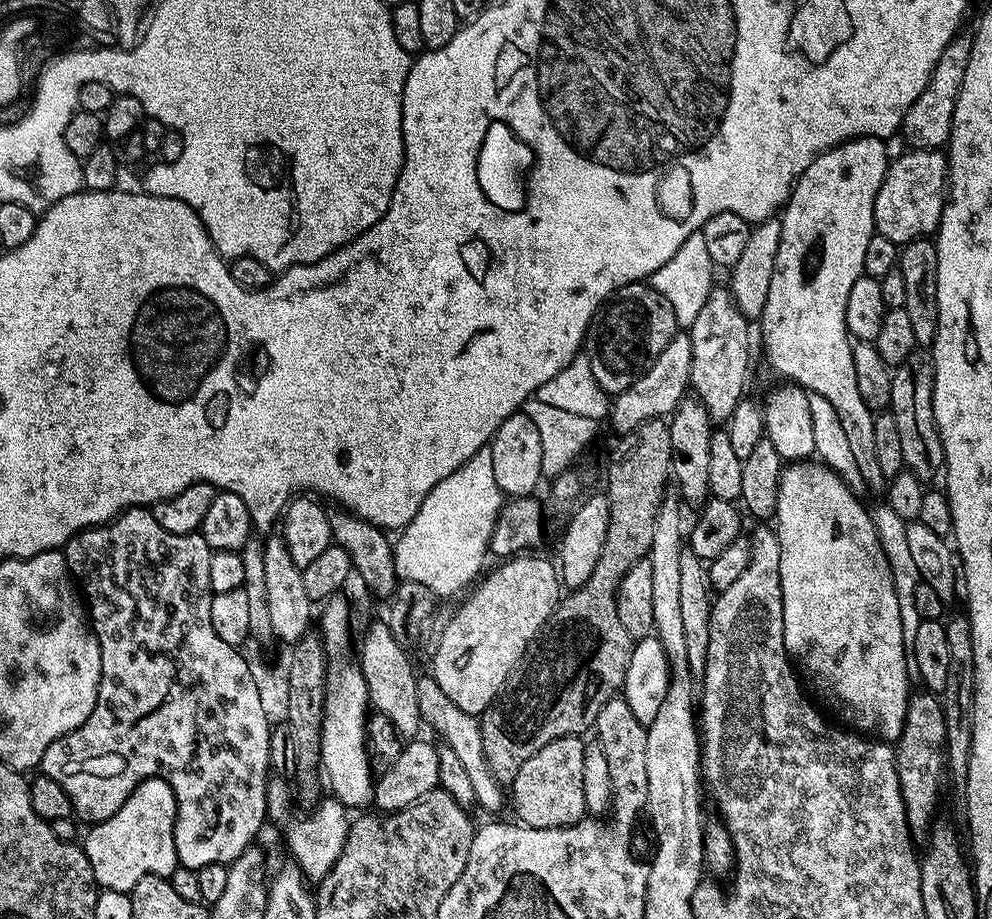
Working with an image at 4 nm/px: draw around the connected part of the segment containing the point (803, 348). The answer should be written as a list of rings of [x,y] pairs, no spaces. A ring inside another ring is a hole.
[[[874,136],[848,140],[829,152],[820,153],[796,181],[779,217],[782,238],[778,242],[774,274],[770,278],[770,294],[766,294],[766,306],[758,318],[760,336],[764,339],[764,356],[769,366],[784,379],[781,381],[795,382],[801,389],[829,400],[843,421],[867,491],[880,494],[887,493],[889,477],[882,474],[882,466],[878,463],[873,409],[869,408],[862,394],[858,394],[853,341],[846,326],[846,298],[850,298],[850,286],[854,286],[864,271],[862,258],[866,254],[866,242],[870,242],[874,235],[874,198],[890,163],[888,148],[884,144],[887,143],[883,139]]]

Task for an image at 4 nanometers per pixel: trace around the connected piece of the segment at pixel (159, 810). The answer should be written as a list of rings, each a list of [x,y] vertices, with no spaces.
[[[156,776],[144,780],[122,802],[122,806],[110,818],[93,823],[88,832],[88,837],[82,840],[82,847],[86,858],[90,862],[90,870],[94,874],[97,885],[101,889],[131,893],[138,882],[147,876],[171,877],[178,866],[176,858],[176,795],[171,786]]]

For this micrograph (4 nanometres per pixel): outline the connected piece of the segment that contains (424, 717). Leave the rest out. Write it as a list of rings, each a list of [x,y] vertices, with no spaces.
[[[430,674],[421,675],[417,679],[416,685],[418,686],[418,710],[421,721],[427,727],[429,724],[441,736],[442,744],[454,750],[459,761],[463,763],[471,785],[474,786],[476,804],[479,807],[484,807],[488,812],[498,811],[503,804],[506,804],[506,788],[505,785],[498,782],[498,778],[494,778],[494,774],[484,757],[480,717],[466,714],[466,710],[454,706],[454,702],[450,702],[450,697],[442,691],[442,686],[438,686],[438,682]]]

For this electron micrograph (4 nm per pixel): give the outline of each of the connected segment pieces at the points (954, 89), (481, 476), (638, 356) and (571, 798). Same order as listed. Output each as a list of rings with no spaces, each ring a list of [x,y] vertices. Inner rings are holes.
[[[958,34],[942,50],[942,58],[934,66],[930,74],[930,82],[926,82],[926,90],[914,98],[910,110],[906,110],[902,133],[909,140],[913,149],[943,149],[952,135],[952,115],[958,102],[958,94],[962,90],[962,78],[966,78],[966,66],[970,66],[970,50],[972,38],[968,34]],[[965,35],[965,36],[964,36]]]
[[[491,447],[479,448],[454,474],[442,478],[426,494],[418,514],[399,533],[400,541],[397,539],[394,544],[397,577],[430,586],[437,598],[452,596],[468,583],[471,585],[481,575],[484,559],[489,559],[494,522],[505,502],[494,478]]]
[[[637,282],[622,286],[601,304],[592,318],[592,323],[588,325],[588,334],[582,348],[587,353],[590,369],[602,390],[607,394],[619,394],[625,392],[636,381],[637,376],[647,372],[648,367],[658,358],[658,354],[662,354],[662,350],[666,350],[677,332],[678,325],[674,310],[670,310],[670,302],[666,302],[666,298],[662,298],[662,294],[658,294],[658,290],[654,290],[651,283]]]
[[[579,735],[554,738],[554,742],[546,742],[534,758],[526,758],[522,762],[522,770],[513,778],[510,785],[510,804],[516,807],[519,823],[529,828],[566,828],[569,824],[577,824],[585,819],[584,795],[582,794],[582,758],[585,741]]]

